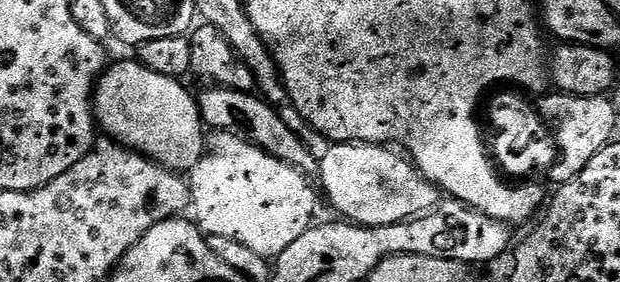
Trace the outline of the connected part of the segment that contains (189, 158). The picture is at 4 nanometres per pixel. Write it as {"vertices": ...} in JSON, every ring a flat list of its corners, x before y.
{"vertices":[[137,60,108,65,93,91,98,129,104,130,110,141,150,158,158,166,190,172,204,156,205,127,196,95,183,85,180,79,161,76]]}

